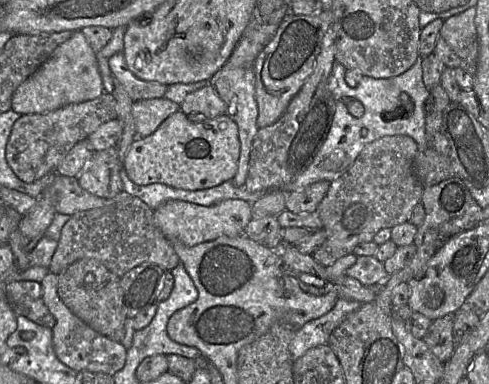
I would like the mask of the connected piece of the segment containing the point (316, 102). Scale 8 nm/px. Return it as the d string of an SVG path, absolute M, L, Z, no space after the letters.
M334 24L324 32L312 74L291 99L283 115L272 125L258 129L250 152L245 188L250 193L279 190L302 174L312 163L330 130L336 102L327 88L335 62Z

